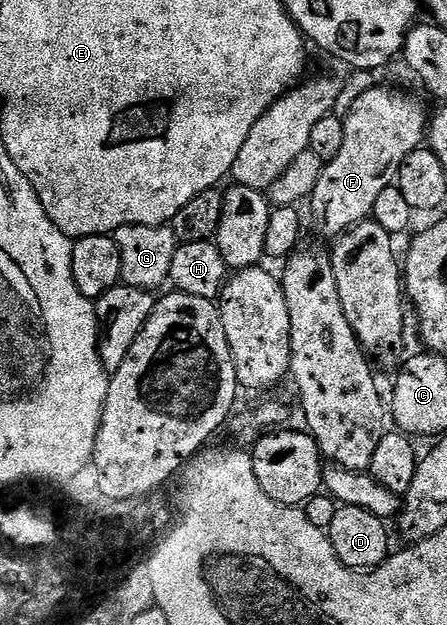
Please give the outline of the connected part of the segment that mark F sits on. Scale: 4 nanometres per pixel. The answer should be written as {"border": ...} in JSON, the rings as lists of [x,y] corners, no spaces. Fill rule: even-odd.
{"border":[[[368,89],[364,94],[361,95],[360,98],[357,99],[356,102],[352,105],[352,110],[349,113],[346,113],[344,117],[344,126],[346,127],[346,135],[342,142],[342,152],[337,155],[334,160],[327,162],[325,164],[324,169],[320,173],[320,178],[318,179],[318,183],[314,187],[314,191],[312,192],[310,198],[310,206],[312,205],[312,225],[317,229],[318,232],[321,233],[324,237],[330,237],[330,239],[337,239],[343,236],[345,232],[349,229],[355,227],[355,225],[359,224],[362,221],[367,220],[372,217],[372,208],[374,207],[374,203],[378,203],[378,195],[382,195],[382,191],[389,187],[395,186],[398,181],[398,174],[400,168],[402,167],[402,163],[405,159],[407,159],[411,153],[413,153],[416,149],[421,148],[425,144],[426,141],[426,130],[430,125],[430,117],[429,114],[424,114],[424,109],[419,105],[418,102],[415,101],[412,97],[407,97],[404,93],[399,93],[396,89]]]}

